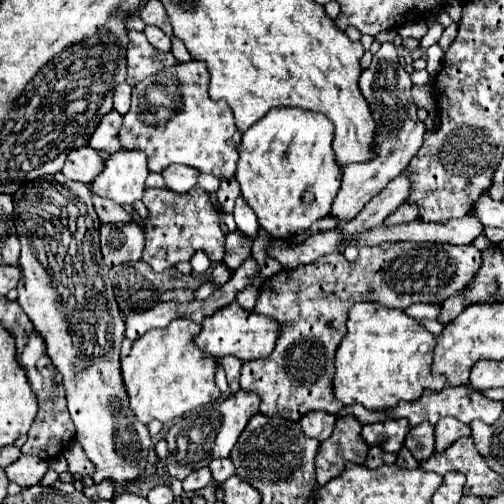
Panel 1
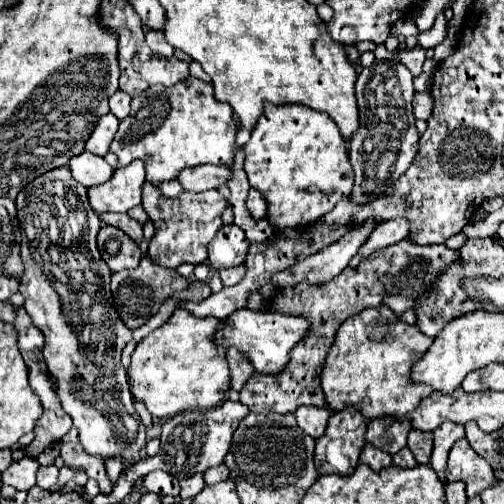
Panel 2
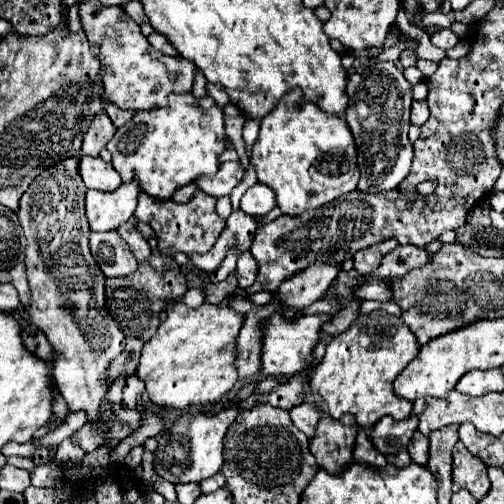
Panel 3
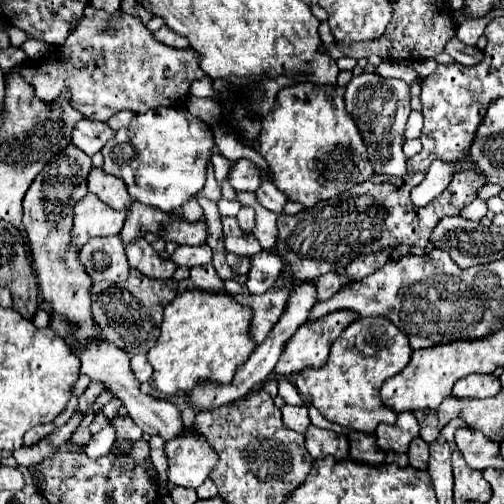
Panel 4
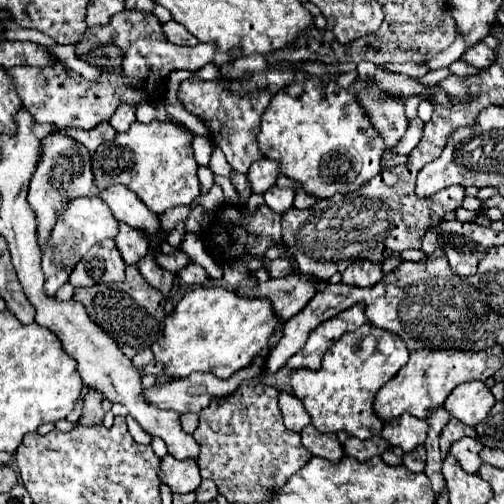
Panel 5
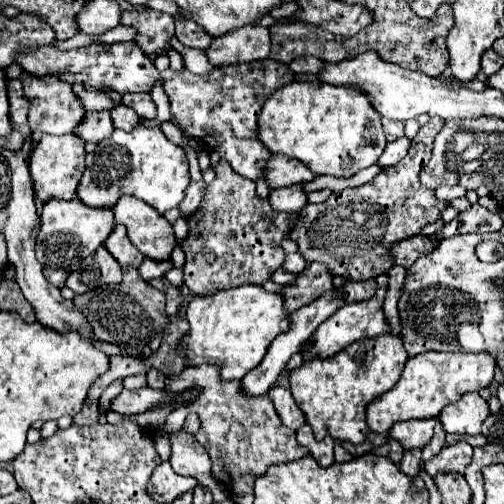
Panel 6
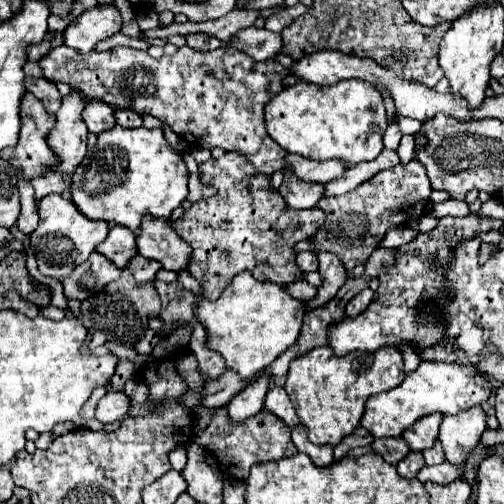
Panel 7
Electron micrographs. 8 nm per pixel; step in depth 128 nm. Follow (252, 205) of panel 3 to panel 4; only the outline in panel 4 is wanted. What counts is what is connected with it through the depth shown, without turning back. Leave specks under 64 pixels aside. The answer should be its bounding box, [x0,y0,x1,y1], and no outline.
[217,180,288,217]

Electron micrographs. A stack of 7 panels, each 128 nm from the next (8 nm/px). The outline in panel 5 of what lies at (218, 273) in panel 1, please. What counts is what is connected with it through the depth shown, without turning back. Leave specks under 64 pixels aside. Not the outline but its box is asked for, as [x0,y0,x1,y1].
[268,258,294,278]

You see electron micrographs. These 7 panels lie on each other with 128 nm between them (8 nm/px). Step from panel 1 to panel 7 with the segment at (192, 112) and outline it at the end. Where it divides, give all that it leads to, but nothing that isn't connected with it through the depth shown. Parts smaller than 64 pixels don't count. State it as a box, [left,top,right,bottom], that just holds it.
[72,126,188,236]

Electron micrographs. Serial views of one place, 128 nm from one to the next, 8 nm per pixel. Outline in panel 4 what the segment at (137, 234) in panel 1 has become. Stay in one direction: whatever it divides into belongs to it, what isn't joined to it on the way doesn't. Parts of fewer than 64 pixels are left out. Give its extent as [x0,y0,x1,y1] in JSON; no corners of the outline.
[80,236,130,282]

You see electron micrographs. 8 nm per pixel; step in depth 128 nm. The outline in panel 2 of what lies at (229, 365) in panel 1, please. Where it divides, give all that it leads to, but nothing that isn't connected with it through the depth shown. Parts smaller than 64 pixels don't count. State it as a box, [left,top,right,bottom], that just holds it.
[228,348,254,392]

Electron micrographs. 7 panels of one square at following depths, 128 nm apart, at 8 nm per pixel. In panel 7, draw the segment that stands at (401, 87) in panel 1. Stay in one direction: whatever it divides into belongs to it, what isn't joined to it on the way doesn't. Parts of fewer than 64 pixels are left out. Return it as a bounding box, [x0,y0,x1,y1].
[384,124,402,150]

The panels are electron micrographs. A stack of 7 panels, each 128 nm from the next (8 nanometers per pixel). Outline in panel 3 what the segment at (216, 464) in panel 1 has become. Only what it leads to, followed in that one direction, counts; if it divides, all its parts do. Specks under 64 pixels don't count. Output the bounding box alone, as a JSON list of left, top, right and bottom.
[200,472,224,494]

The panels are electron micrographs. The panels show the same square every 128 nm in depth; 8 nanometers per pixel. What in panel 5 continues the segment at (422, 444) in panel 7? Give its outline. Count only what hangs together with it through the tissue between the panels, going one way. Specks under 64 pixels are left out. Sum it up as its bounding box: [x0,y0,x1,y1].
[380,414,428,452]

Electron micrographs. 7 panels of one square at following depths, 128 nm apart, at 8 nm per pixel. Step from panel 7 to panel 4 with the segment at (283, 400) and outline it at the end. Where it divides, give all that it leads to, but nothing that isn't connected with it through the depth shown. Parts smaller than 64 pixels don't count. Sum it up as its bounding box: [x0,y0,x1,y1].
[282,404,310,434]

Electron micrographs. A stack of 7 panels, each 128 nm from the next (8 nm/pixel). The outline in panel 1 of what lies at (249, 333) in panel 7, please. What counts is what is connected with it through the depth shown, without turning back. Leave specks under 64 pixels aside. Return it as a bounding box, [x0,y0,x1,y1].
[122,318,220,422]

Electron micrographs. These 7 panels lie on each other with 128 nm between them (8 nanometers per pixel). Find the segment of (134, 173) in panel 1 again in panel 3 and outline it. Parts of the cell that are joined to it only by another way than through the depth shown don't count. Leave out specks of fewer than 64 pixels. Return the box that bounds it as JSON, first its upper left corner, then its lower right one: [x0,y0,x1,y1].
[86,182,140,232]

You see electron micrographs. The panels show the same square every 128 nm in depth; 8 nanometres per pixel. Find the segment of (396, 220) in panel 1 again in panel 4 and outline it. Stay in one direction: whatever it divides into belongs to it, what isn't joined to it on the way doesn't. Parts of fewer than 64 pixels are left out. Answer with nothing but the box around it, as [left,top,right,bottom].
[346,250,392,280]

